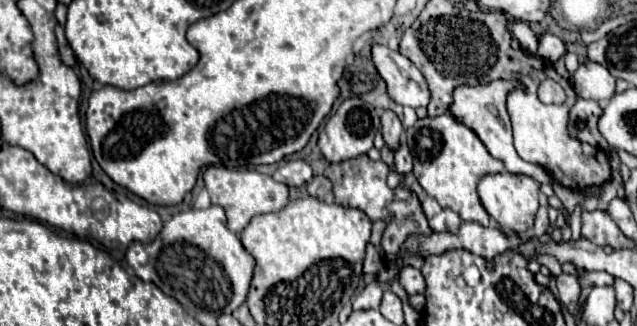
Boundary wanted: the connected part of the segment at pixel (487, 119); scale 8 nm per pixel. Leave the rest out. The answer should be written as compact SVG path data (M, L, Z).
M494 81L490 85L476 85L476 87L458 87L454 91L454 103L450 107L450 113L458 121L466 123L482 139L488 153L492 157L500 159L510 173L528 175L528 177L536 179L538 183L552 183L552 177L548 175L548 171L544 167L528 163L528 161L520 159L520 155L516 153L516 149L512 145L512 127L510 127L510 119L506 113L506 95L508 95L508 81Z

